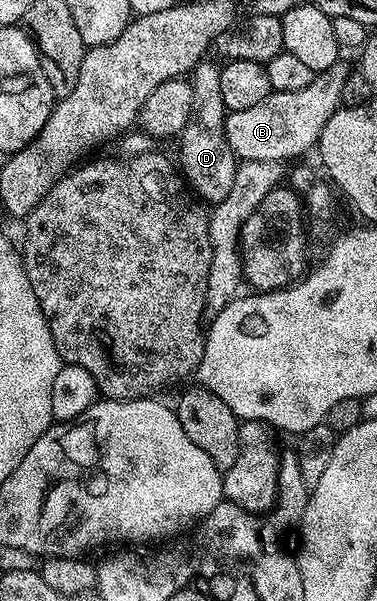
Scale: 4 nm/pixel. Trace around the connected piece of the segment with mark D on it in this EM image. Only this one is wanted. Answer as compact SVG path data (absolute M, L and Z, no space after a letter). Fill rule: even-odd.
M201 60L191 72L189 79L192 85L191 117L179 136L181 143L177 161L190 190L206 204L215 205L231 193L239 161L226 139L225 116L227 112L219 86L222 66L210 61ZM207 70L209 77L205 77Z

